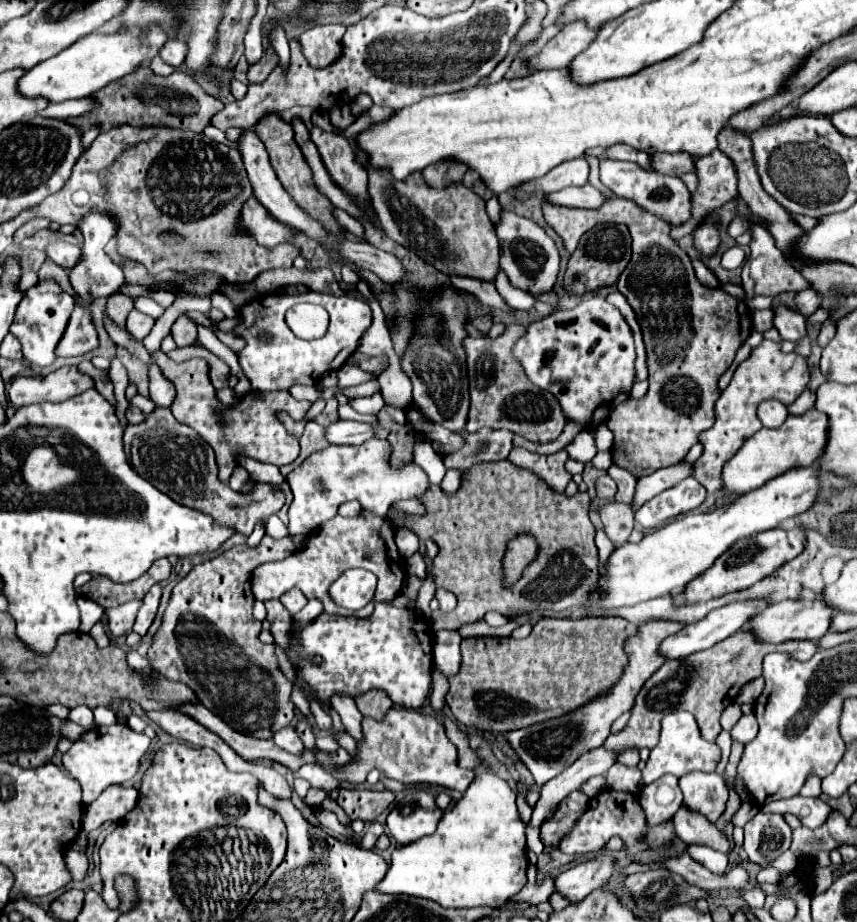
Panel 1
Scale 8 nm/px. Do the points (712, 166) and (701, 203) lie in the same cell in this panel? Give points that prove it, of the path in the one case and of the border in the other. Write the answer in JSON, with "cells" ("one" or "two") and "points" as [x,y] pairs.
{"cells":"one","points":[[704,185]]}

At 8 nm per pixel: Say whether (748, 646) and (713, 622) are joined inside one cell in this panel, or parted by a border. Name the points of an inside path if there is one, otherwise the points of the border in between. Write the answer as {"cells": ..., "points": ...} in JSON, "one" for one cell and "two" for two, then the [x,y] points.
{"cells":"two","points":[[691,655],[708,650],[716,645],[716,643],[724,642],[724,639],[727,639],[730,635],[735,635],[739,630],[743,630]]}

